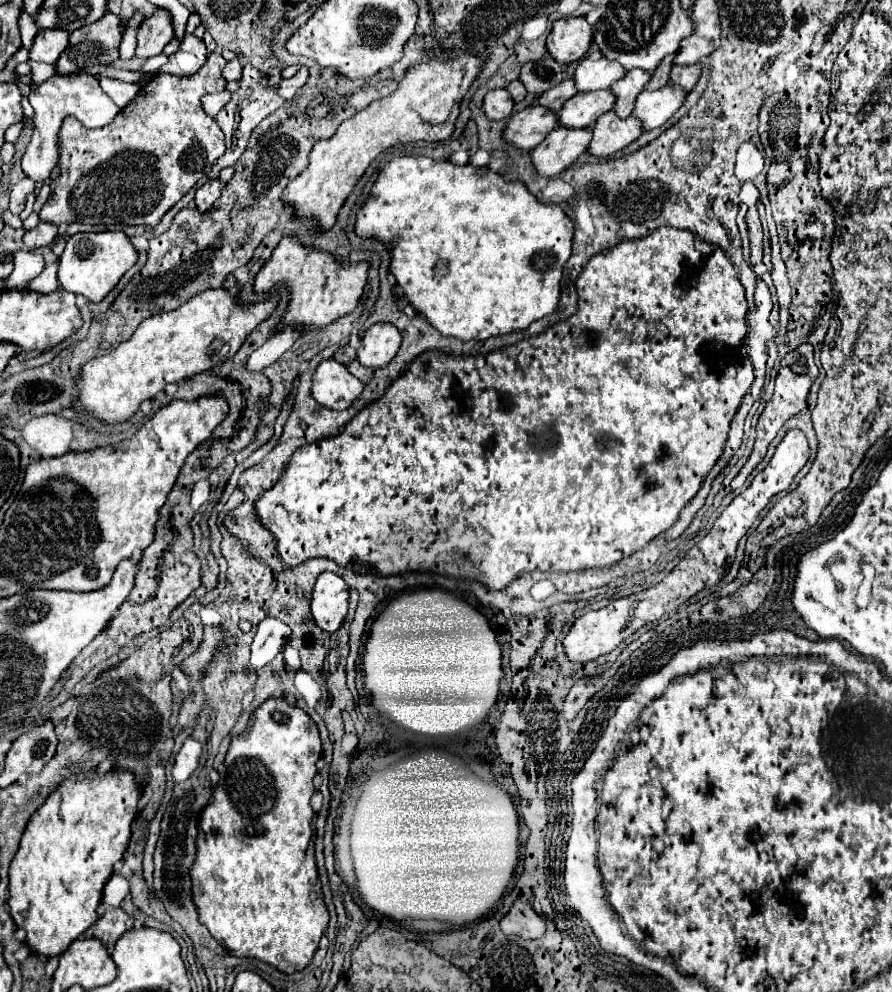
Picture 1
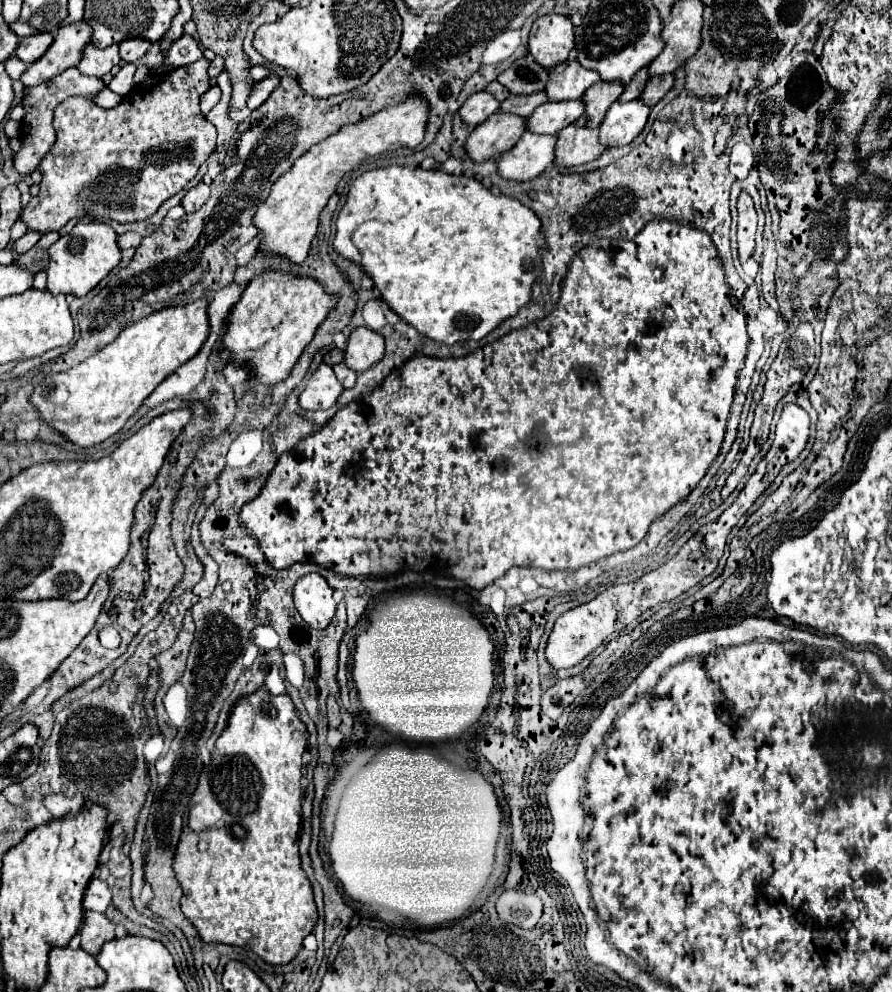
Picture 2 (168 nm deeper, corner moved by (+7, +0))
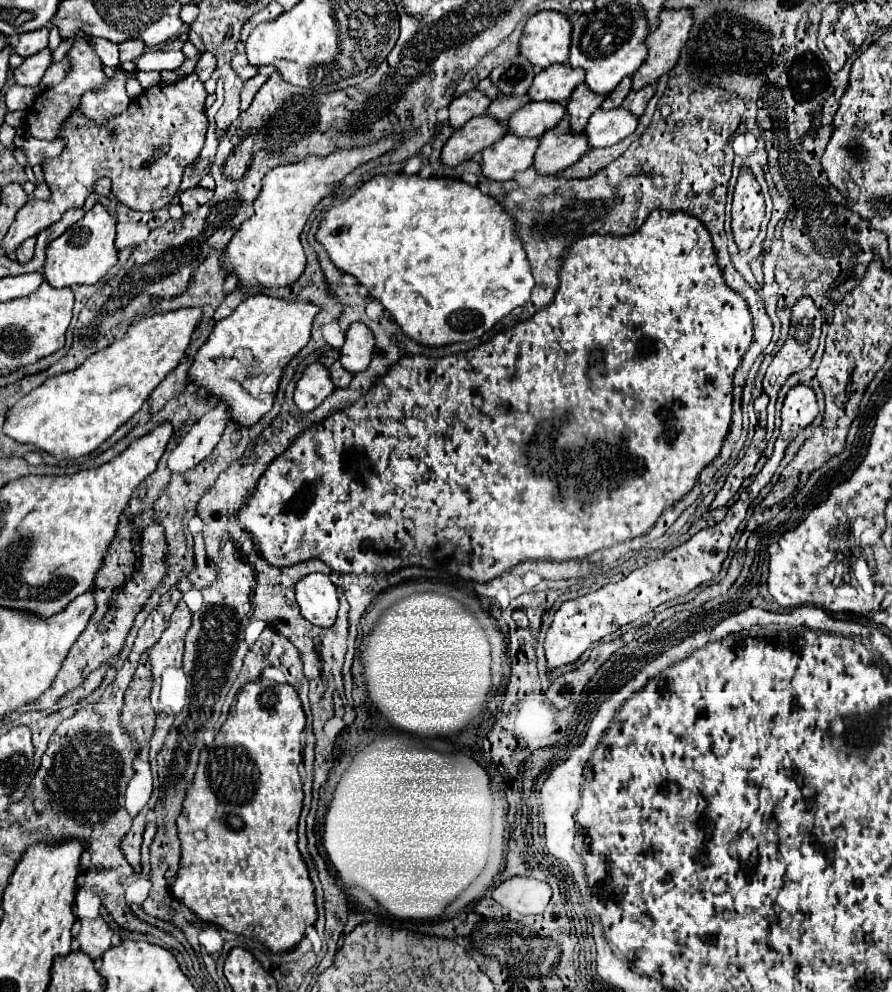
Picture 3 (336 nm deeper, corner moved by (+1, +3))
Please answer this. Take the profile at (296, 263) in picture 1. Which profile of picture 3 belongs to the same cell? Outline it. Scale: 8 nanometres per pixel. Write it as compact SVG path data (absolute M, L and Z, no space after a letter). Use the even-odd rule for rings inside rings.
M253 294L245 298L231 316L215 324L209 340L197 350L189 376L195 384L219 394L227 402L231 418L249 426L273 406L285 366L311 340L311 324L319 306L297 298L275 298Z

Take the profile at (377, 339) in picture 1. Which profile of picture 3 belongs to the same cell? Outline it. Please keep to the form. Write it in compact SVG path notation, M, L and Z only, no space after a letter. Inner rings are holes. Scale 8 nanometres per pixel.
M353 322L345 334L345 344L341 348L341 364L347 372L357 374L363 372L371 358L373 358L373 348L375 348L375 334L371 328L363 322Z

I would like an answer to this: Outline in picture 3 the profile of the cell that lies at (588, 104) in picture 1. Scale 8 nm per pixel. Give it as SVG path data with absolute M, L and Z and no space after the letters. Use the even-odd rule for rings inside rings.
M531 102L517 110L511 120L507 120L507 126L517 136L541 138L549 128L555 128L565 114L567 110L559 102Z

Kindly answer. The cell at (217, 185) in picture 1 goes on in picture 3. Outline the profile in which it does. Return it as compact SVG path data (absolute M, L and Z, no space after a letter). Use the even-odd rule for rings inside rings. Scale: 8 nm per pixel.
M201 186L183 190L181 192L181 208L183 208L183 212L195 212L199 206L209 202L211 196L213 196L213 190L207 190Z

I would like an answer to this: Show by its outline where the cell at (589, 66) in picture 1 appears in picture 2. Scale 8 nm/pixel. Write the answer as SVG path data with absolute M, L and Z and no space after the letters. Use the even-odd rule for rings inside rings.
M569 59L549 71L549 85L545 93L549 101L567 101L581 99L585 89L599 81L599 75L591 69L583 69L575 59Z

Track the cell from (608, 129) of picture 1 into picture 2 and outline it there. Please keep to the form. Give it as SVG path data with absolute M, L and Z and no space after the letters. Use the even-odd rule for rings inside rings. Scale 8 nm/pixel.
M585 117L567 125L557 133L555 145L555 165L575 167L597 159L607 147L597 141L597 129L585 127Z

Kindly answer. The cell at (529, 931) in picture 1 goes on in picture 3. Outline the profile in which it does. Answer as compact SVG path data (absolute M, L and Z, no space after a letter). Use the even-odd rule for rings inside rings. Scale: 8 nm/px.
M515 876L499 884L493 890L493 898L501 906L519 914L543 914L551 898L551 888L539 880Z

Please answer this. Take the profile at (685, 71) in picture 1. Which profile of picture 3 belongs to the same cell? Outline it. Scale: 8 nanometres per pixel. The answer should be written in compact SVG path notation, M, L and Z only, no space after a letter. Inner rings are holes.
M645 86L645 88L641 88L641 90L631 92L629 98L623 100L623 106L629 108L633 114L641 116L641 114L645 112L645 108L647 108L647 102L653 98L653 94L655 94L655 88L653 88L653 86Z

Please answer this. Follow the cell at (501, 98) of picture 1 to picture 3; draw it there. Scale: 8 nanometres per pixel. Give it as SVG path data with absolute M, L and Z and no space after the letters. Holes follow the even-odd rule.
M469 90L463 96L455 98L449 106L449 122L455 128L461 128L463 122L469 122L475 116L481 116L487 112L487 106L491 104L491 100L479 92L479 90Z

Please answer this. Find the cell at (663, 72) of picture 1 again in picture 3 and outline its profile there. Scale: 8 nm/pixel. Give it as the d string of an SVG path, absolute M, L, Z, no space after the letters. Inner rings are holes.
M623 78L623 82L609 94L609 98L603 102L603 106L601 108L607 108L607 110L611 110L611 108L619 108L621 106L621 102L627 98L627 94L631 92L631 82L633 82L633 78Z

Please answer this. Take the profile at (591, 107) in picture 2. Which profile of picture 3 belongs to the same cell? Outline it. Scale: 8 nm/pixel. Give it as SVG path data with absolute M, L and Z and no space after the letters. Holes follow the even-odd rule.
M579 84L575 92L571 94L571 100L567 102L567 116L571 120L573 132L583 132L591 114L599 110L599 106L605 102L607 94L595 94L593 90L587 90L585 84Z

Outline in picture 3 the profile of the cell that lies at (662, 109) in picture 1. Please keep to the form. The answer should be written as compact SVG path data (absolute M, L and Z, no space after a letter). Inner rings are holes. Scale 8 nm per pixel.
M625 108L597 110L585 128L591 148L607 148L619 140L631 136L639 124L639 118Z

